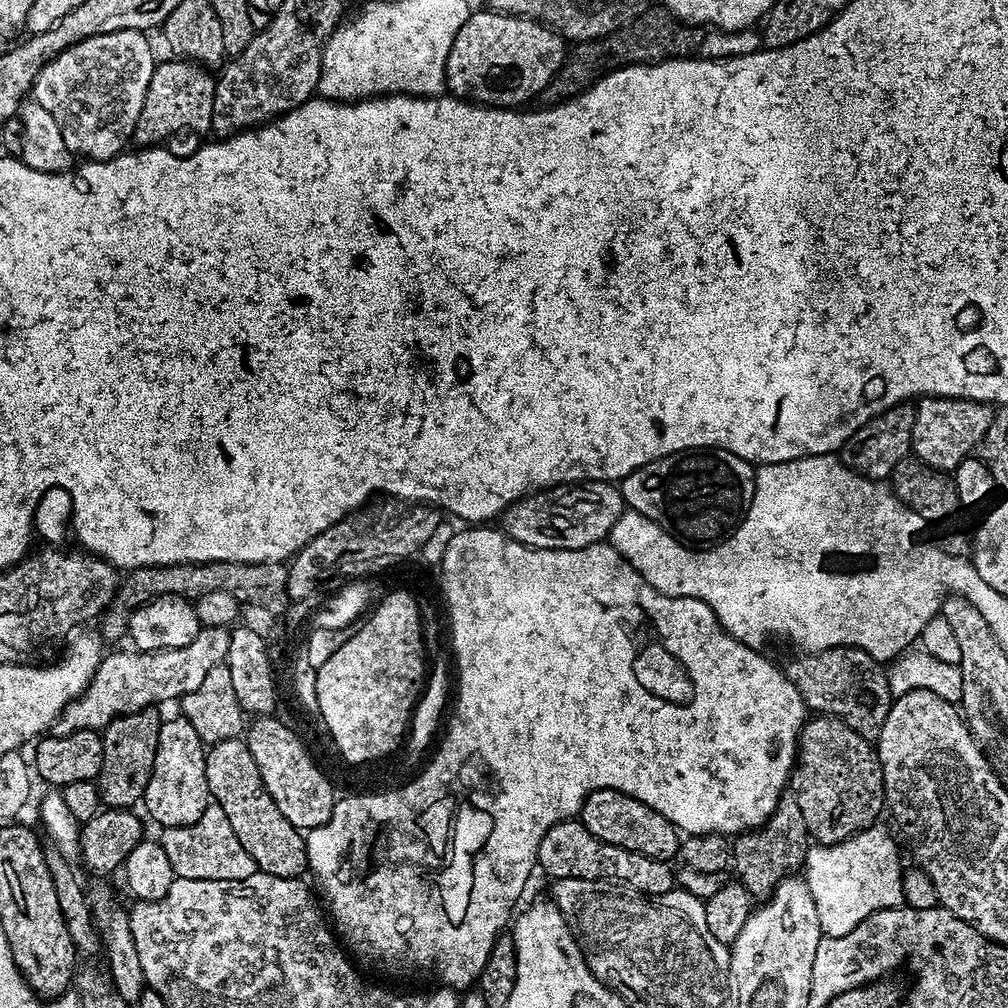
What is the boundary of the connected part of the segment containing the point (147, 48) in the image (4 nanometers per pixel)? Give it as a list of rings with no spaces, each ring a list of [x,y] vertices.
[[[126,30],[114,34],[96,35],[67,48],[55,59],[47,61],[36,76],[32,96],[45,107],[59,126],[62,138],[73,155],[88,160],[109,160],[126,147],[136,129],[139,114],[156,69],[156,58],[145,33]]]

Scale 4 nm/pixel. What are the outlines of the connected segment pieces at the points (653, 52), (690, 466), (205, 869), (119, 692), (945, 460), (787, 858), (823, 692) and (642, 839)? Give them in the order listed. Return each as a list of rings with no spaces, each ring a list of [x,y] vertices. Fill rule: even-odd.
[[[649,7],[637,20],[631,20],[629,24],[609,36],[604,36],[601,40],[577,43],[573,47],[576,49],[567,53],[563,66],[556,71],[556,77],[546,89],[546,96],[549,96],[549,101],[563,102],[572,99],[573,96],[579,96],[601,76],[616,68],[625,68],[631,64],[660,64],[664,60],[695,57],[704,38],[705,33],[699,27],[676,19],[667,8]]]
[[[710,448],[676,452],[672,456],[658,458],[624,477],[619,481],[618,487],[624,496],[625,505],[631,511],[650,518],[650,522],[658,522],[658,526],[662,526],[671,536],[696,546],[715,546],[731,536],[736,527],[743,522],[744,515],[754,498],[755,485],[756,468],[747,460],[721,448]]]
[[[209,802],[198,822],[181,828],[165,828],[158,839],[162,850],[175,857],[174,864],[181,880],[245,880],[258,871],[254,858],[250,858],[242,842],[238,842],[238,834],[234,834],[226,810],[215,802]]]
[[[201,627],[190,646],[168,648],[158,652],[107,653],[100,661],[87,689],[63,709],[51,726],[54,736],[70,735],[75,731],[101,731],[110,721],[126,713],[153,707],[158,702],[177,701],[202,686],[203,679],[216,665],[227,661],[231,631],[227,627]]]
[[[925,396],[915,405],[915,409],[911,455],[921,460],[926,466],[949,474],[955,473],[956,467],[979,449],[986,430],[990,430],[990,422],[994,415],[991,404],[979,404],[976,400],[955,400],[945,396]]]
[[[786,790],[763,828],[743,832],[733,839],[731,850],[732,868],[737,874],[735,877],[753,897],[767,898],[785,877],[803,867],[809,847],[808,827],[799,809],[797,796],[791,790]]]
[[[827,648],[815,654],[797,655],[786,675],[794,682],[805,705],[820,714],[837,716],[854,734],[874,742],[882,734],[882,722],[890,714],[894,699],[888,684],[888,672],[881,661],[860,648]]]
[[[594,790],[580,807],[578,819],[586,826],[586,830],[590,830],[590,834],[594,834],[594,838],[610,842],[610,846],[622,846],[626,850],[646,854],[655,860],[667,861],[671,861],[680,851],[680,829],[674,827],[666,818],[662,818],[658,810],[650,810],[650,806],[646,806],[641,800],[622,794],[618,790]]]

